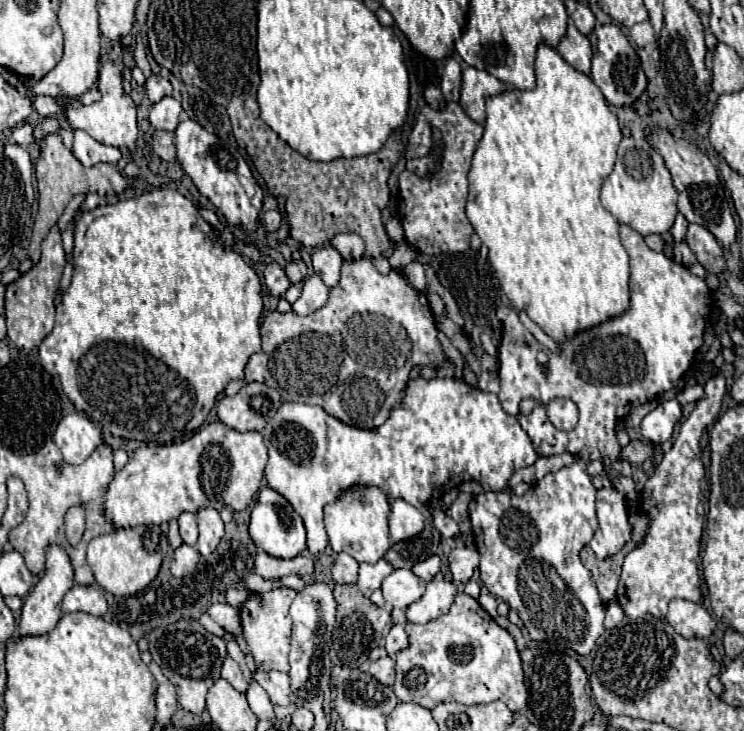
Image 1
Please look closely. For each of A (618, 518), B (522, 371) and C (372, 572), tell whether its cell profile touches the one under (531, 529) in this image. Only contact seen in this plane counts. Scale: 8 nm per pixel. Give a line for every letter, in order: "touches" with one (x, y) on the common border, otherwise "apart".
A: touches (596, 516)
B: touches (581, 458)
C: apart

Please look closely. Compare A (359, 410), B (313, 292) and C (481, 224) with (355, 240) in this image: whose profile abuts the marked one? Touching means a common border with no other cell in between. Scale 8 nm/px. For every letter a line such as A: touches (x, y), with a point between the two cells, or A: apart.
A: touches (354, 258)
B: apart
C: apart

